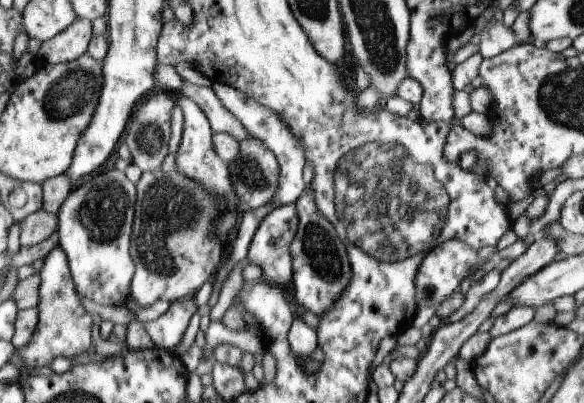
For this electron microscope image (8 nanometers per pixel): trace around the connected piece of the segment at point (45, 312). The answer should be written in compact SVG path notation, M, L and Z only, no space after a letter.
M56 244L54 248L45 256L44 263L39 271L40 274L40 304L38 304L38 324L36 324L36 330L30 338L30 342L24 346L24 348L18 349L18 358L26 364L28 370L34 370L34 368L41 368L43 366L51 366L54 359L58 357L65 357L68 359L74 358L83 352L92 351L92 330L93 317L82 306L80 302L79 294L77 293L71 270L69 267L68 259L59 244Z

